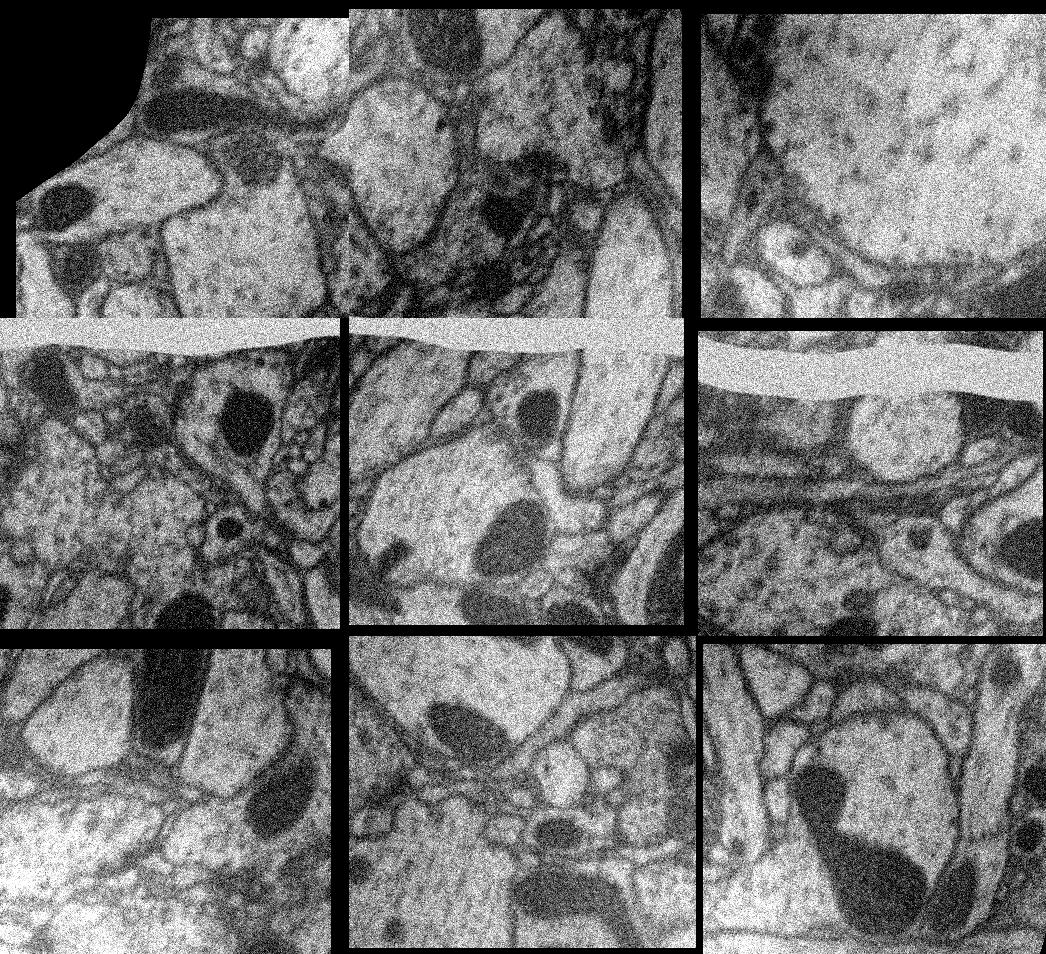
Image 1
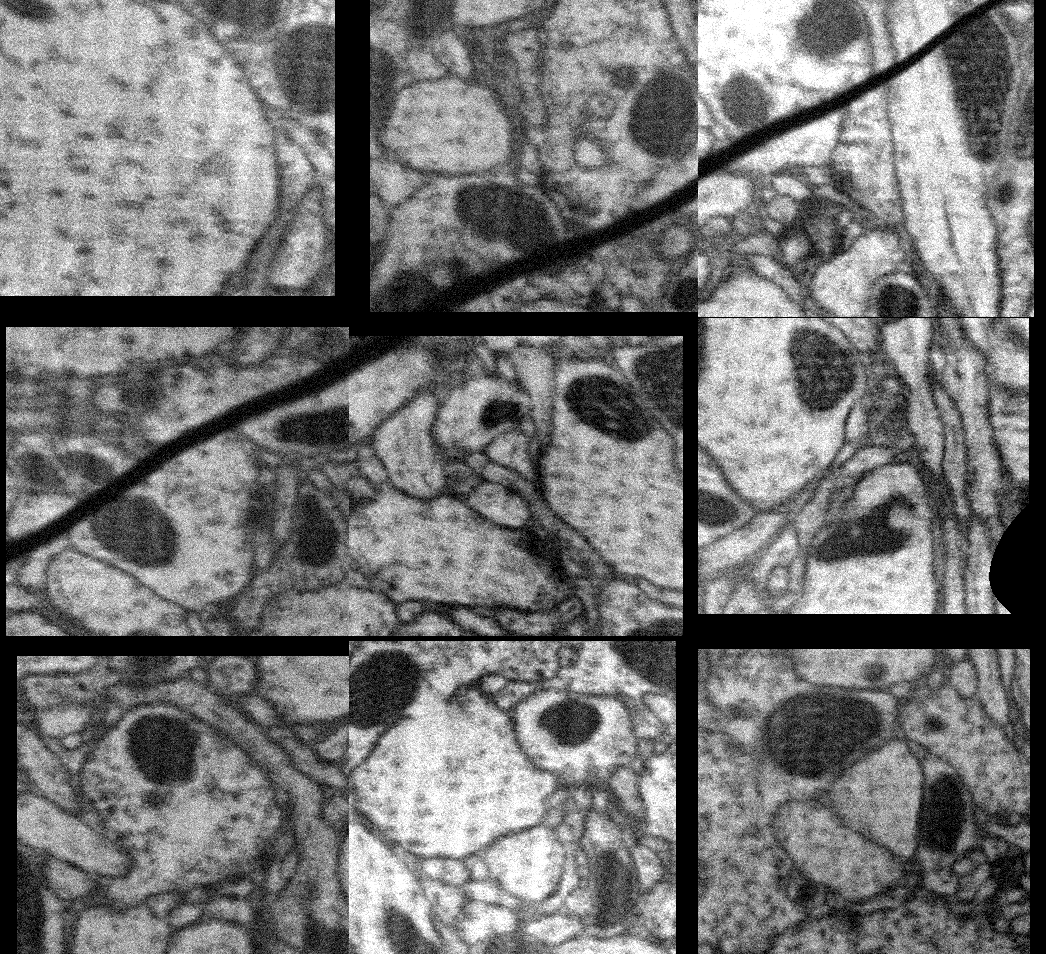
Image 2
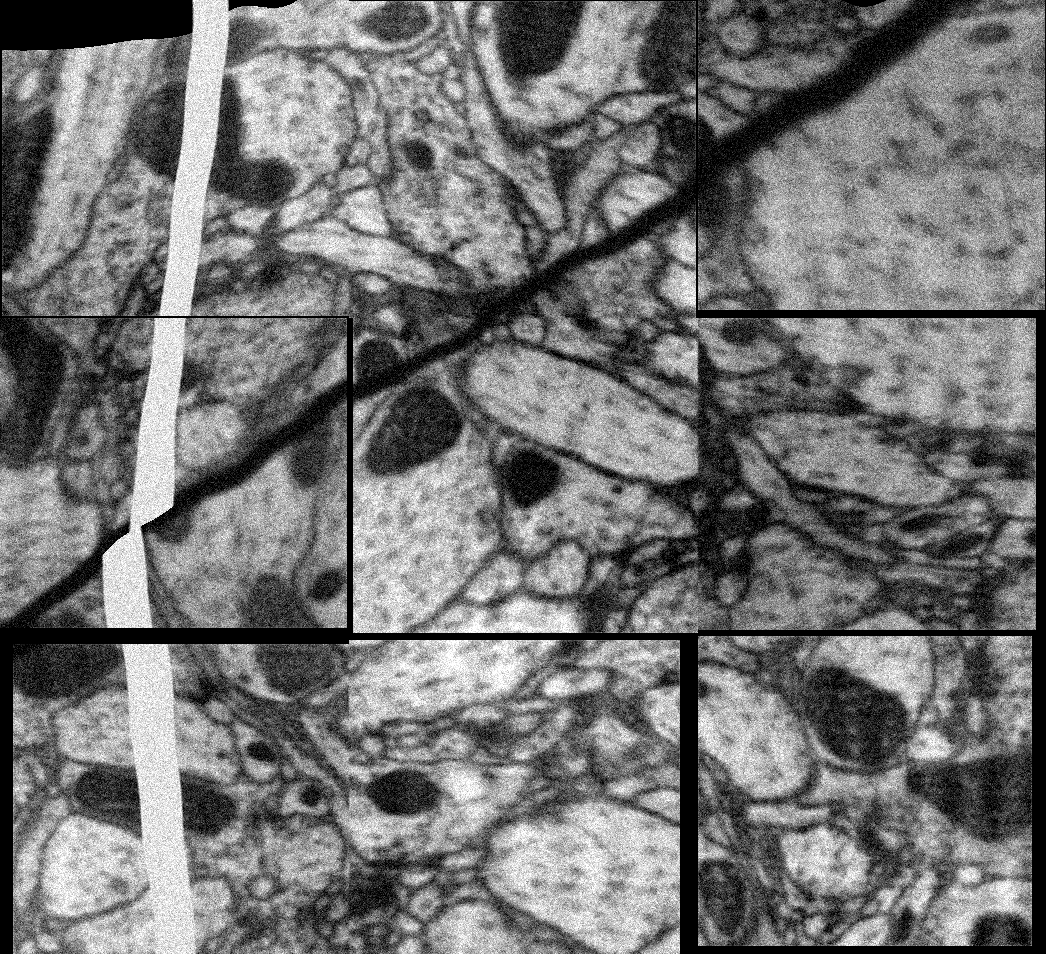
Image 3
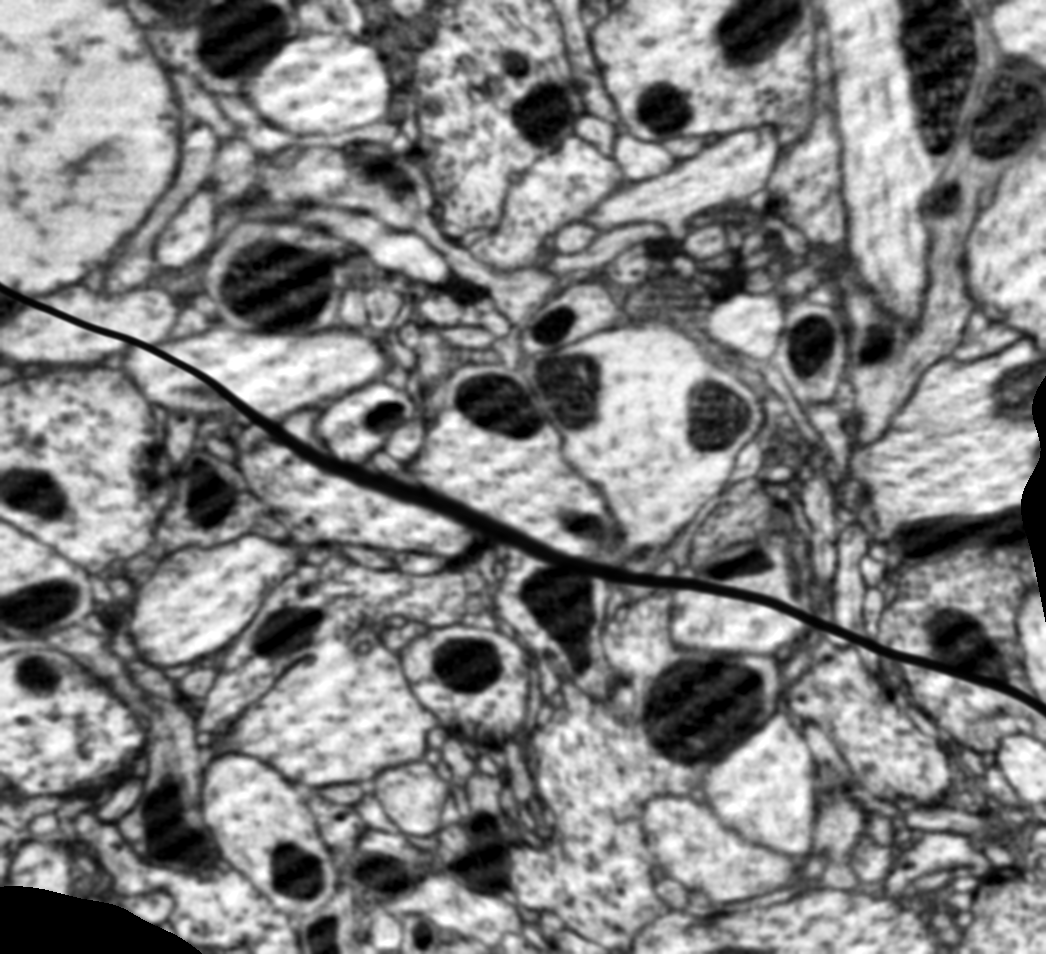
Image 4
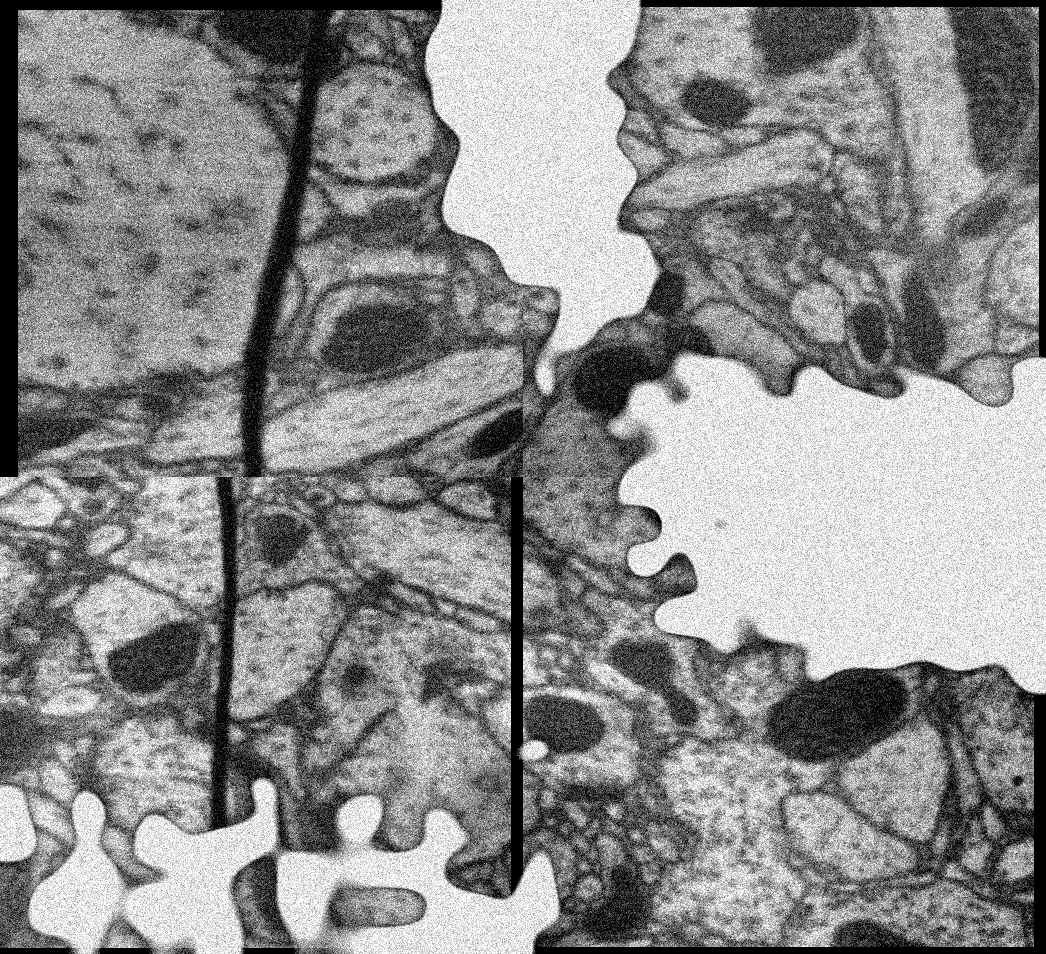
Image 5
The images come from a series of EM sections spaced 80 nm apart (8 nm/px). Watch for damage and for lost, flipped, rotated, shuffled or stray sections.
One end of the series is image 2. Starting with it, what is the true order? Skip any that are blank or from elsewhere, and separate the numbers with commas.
2, 4, 5, 1, 3

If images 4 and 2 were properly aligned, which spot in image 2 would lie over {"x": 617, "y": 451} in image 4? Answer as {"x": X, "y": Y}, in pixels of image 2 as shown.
{"x": 723, "y": 420}

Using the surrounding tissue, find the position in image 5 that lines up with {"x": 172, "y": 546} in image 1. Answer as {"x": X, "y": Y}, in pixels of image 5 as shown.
{"x": 734, "y": 770}

